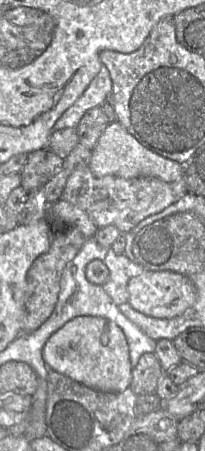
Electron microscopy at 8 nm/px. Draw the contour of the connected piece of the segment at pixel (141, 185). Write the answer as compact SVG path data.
M87 166L70 174L62 200L85 211L98 228L114 225L121 233L127 233L140 221L161 212L186 193L188 191L185 175L174 182L165 182L155 177L122 178L113 175L97 177Z

